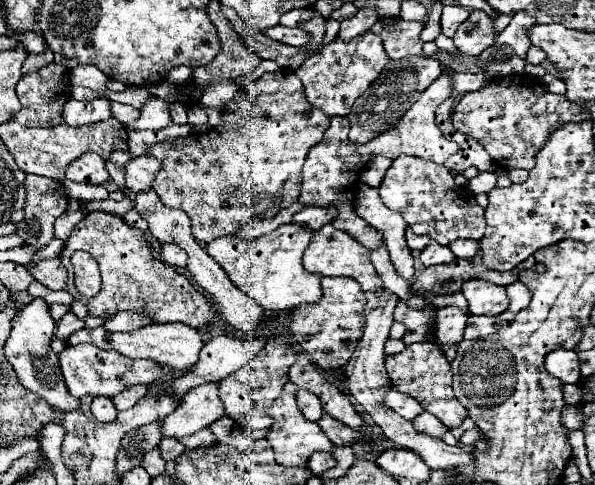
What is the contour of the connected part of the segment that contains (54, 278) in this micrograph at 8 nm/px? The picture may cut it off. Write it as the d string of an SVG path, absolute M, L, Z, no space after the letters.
M43 260L37 264L27 264L27 270L33 274L33 278L37 282L41 282L43 286L51 288L51 290L63 290L65 288L65 280L67 280L67 270L63 268L61 260Z

